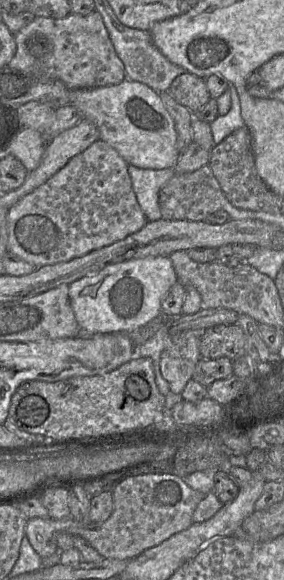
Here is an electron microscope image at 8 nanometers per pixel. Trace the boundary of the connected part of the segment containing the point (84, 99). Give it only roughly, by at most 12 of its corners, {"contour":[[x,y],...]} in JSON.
{"contour":[[127,78],[72,89],[68,105],[129,165],[175,167],[160,94]]}

